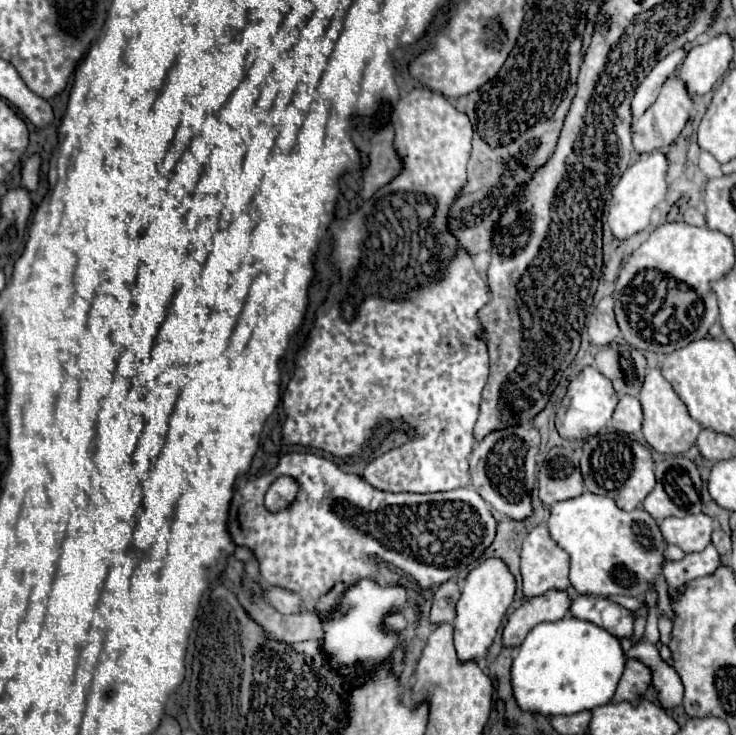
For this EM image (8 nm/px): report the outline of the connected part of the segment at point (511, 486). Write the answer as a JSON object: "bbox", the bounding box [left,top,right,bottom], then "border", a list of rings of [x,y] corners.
{"bbox":[470,426,540,520],"border":[[[508,426],[502,430],[494,430],[490,432],[484,440],[476,442],[472,448],[472,456],[470,456],[470,476],[472,476],[472,484],[474,490],[486,500],[490,502],[498,512],[502,512],[508,518],[514,520],[524,520],[532,514],[532,506],[530,506],[530,492],[534,488],[534,480],[536,480],[536,454],[538,454],[538,446],[540,446],[540,432],[532,426]]]}

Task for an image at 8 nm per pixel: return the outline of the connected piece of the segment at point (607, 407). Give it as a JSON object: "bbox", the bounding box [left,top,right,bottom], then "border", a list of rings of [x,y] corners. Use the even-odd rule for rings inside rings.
{"bbox":[556,366,618,440],"border":[[[588,366],[584,368],[570,384],[568,392],[560,404],[560,410],[556,412],[556,428],[558,434],[566,440],[584,440],[590,436],[596,436],[608,424],[618,404],[618,394],[612,388],[612,382],[602,376],[596,368]]]}

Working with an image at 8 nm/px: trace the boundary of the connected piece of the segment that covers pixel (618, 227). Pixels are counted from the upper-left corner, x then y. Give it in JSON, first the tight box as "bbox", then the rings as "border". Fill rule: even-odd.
{"bbox":[608,152,668,240],"border":[[[652,152],[646,156],[640,156],[620,178],[620,182],[612,190],[612,202],[610,202],[610,214],[608,224],[616,238],[626,240],[632,234],[644,230],[650,224],[650,214],[662,202],[668,194],[666,184],[666,172],[668,172],[668,158],[662,152]]]}

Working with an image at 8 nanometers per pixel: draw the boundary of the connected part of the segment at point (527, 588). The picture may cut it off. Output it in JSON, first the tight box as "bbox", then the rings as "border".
{"bbox":[520,526,570,596],"border":[[[536,526],[530,530],[522,544],[522,554],[520,554],[520,570],[522,570],[522,584],[524,584],[524,596],[540,596],[548,590],[566,590],[570,586],[568,582],[568,566],[570,566],[570,556],[550,538],[550,532],[546,526]]]}

